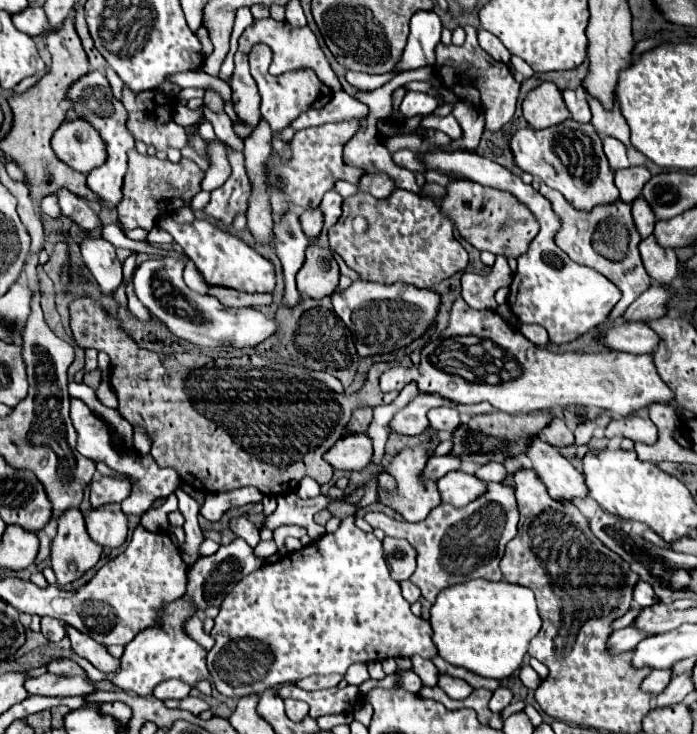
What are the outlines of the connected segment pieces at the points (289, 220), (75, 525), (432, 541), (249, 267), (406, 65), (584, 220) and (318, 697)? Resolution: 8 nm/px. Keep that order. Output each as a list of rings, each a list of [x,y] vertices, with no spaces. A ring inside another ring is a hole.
[[[289,207],[283,215],[275,219],[273,247],[283,265],[283,277],[285,277],[285,293],[281,305],[287,305],[291,309],[305,299],[305,295],[301,295],[295,287],[295,275],[301,269],[305,261],[305,249],[309,247],[309,237],[303,233],[299,223],[299,213],[293,207]]]
[[[79,507],[65,509],[65,513],[57,519],[57,523],[59,523],[59,529],[57,529],[57,535],[55,535],[53,543],[51,543],[51,569],[55,571],[57,583],[67,585],[67,583],[79,579],[91,567],[95,567],[103,549],[87,535],[85,519],[83,519]]]
[[[489,483],[487,493],[465,505],[463,509],[441,503],[421,523],[397,521],[383,513],[367,513],[365,521],[373,529],[381,529],[389,537],[407,539],[411,543],[411,547],[417,551],[417,569],[411,575],[411,581],[421,589],[423,597],[437,597],[441,589],[463,581],[503,579],[499,571],[499,561],[503,557],[505,545],[517,535],[519,511],[511,487],[501,483]]]
[[[163,217],[157,221],[157,227],[171,233],[175,243],[181,245],[183,253],[195,263],[207,285],[227,287],[241,293],[273,293],[275,289],[273,263],[259,255],[255,249],[251,249],[245,241],[237,239],[235,235],[221,231],[219,227],[203,219],[195,219],[189,225],[179,225],[171,217]]]
[[[419,11],[411,18],[411,33],[393,73],[435,65],[435,45],[441,41],[441,20],[433,11]]]
[[[541,185],[539,193],[551,201],[551,207],[553,207],[555,215],[561,221],[561,227],[555,233],[555,243],[559,245],[559,249],[563,249],[575,263],[587,265],[587,267],[603,273],[605,277],[607,277],[607,259],[617,263],[617,267],[613,269],[615,273],[611,273],[613,277],[607,277],[623,293],[621,301],[615,305],[613,313],[609,317],[609,319],[617,319],[651,285],[651,277],[647,275],[647,271],[641,263],[641,255],[639,255],[637,247],[631,245],[631,237],[635,235],[631,205],[627,205],[623,201],[617,201],[617,203],[607,205],[607,207],[595,207],[593,211],[579,211],[571,203],[567,203],[567,199],[563,195],[559,195],[555,189],[549,189],[547,185]]]
[[[283,685],[279,691],[279,697],[293,697],[299,701],[305,701],[309,705],[309,713],[323,713],[323,715],[331,715],[331,713],[347,713],[357,699],[361,697],[357,687],[347,685],[345,689],[339,687],[331,687],[331,689],[319,689],[319,691],[305,691],[299,689],[297,685]]]

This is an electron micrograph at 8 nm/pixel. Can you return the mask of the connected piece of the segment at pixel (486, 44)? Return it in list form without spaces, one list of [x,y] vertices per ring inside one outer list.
[[[479,31],[479,45],[497,61],[503,61],[503,63],[509,63],[511,59],[511,53],[501,45],[501,41],[497,37],[493,37],[491,33],[481,33]]]

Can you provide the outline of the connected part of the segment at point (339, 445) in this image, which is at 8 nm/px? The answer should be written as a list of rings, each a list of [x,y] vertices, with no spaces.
[[[347,433],[323,455],[323,459],[331,463],[335,469],[361,471],[371,463],[371,455],[373,455],[373,447],[367,435]]]

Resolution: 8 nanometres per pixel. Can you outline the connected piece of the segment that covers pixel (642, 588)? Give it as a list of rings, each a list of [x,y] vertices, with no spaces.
[[[647,581],[637,583],[633,597],[641,607],[651,607],[657,601],[657,597],[655,597],[655,593],[653,593],[653,589],[651,589],[651,585]]]

